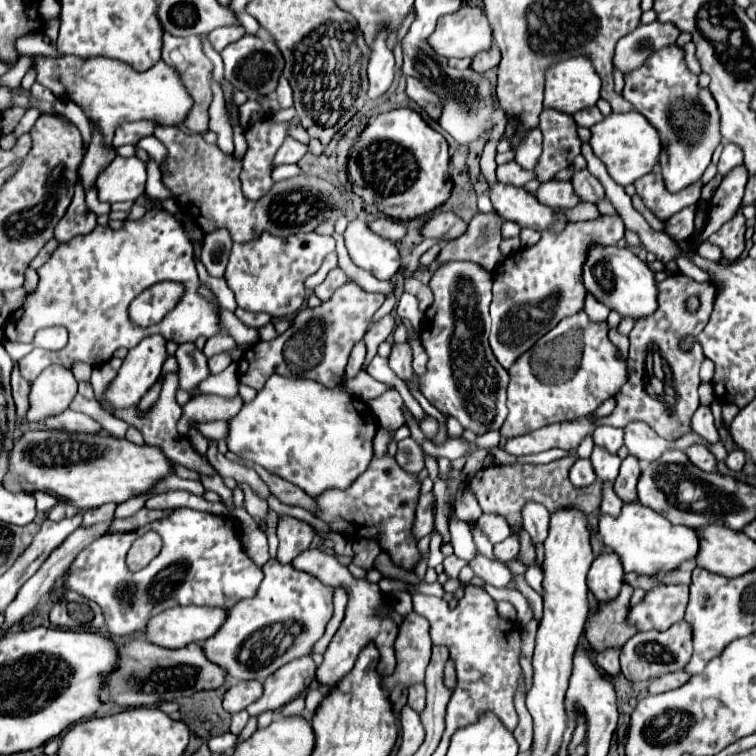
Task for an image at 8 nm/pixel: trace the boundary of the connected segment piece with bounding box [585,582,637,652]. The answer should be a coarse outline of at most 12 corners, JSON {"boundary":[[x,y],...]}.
{"boundary":[[633,588],[587,614],[591,650],[621,648],[637,630],[623,626]]}

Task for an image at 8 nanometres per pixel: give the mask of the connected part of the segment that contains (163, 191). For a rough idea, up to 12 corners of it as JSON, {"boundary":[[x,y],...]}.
{"boundary":[[147,162],[147,192],[161,198],[171,196],[161,184],[159,164]]}

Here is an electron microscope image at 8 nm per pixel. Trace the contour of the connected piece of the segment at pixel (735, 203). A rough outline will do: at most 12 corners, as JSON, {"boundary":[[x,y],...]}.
{"boundary":[[733,168],[709,200],[699,244],[737,214],[749,174]]}

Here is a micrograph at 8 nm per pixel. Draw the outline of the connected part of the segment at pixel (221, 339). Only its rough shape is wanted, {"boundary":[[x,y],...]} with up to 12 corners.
{"boundary":[[227,334],[209,338],[203,354],[227,352],[235,362],[243,350]]}

